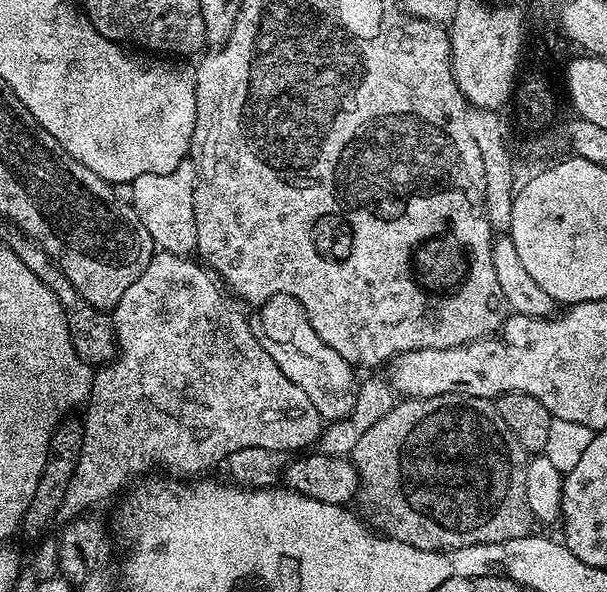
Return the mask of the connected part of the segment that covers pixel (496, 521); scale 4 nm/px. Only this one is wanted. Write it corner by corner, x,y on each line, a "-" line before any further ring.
436,395
402,399
356,443
352,462
358,472
357,512
371,529
400,543
445,551
520,539
535,528
524,488
528,454
508,431
497,404
484,397

